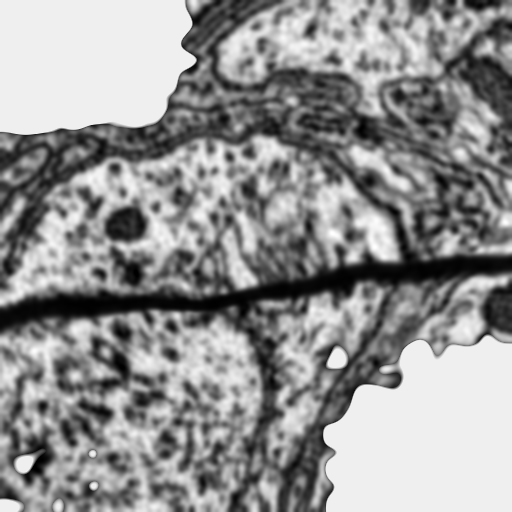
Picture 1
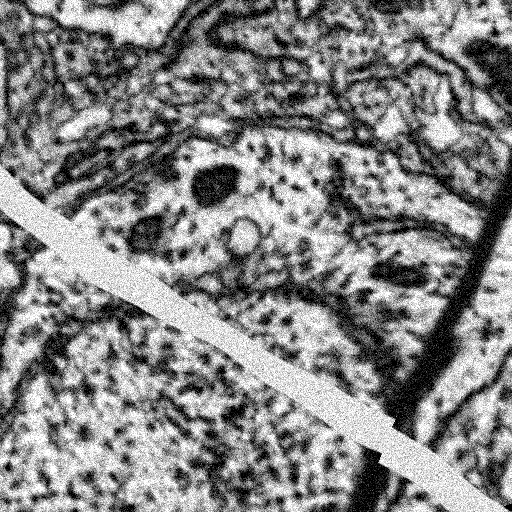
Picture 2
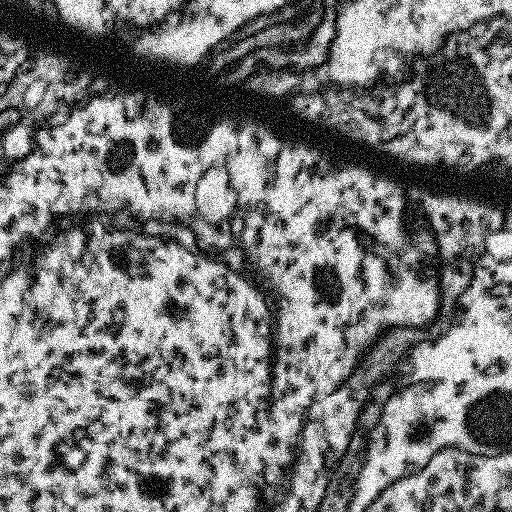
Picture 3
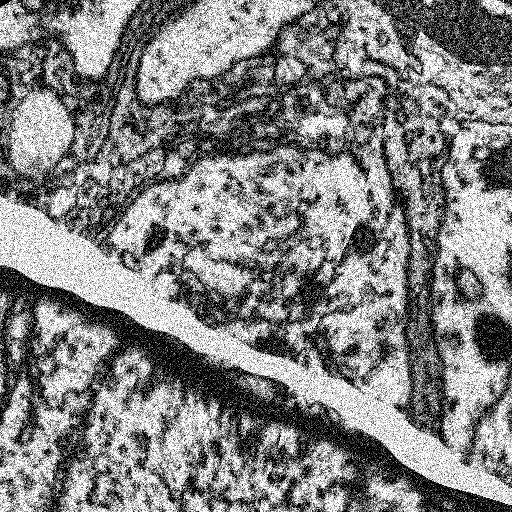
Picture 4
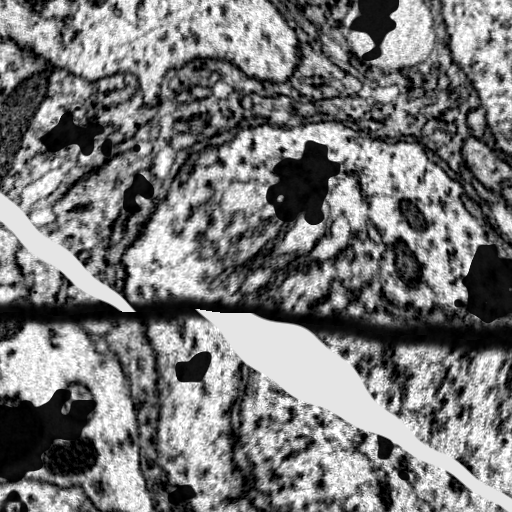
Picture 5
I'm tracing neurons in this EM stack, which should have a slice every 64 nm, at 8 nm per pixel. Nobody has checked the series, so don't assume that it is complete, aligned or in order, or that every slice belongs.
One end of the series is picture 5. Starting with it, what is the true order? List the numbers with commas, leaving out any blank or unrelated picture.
5, 1, 4, 3, 2

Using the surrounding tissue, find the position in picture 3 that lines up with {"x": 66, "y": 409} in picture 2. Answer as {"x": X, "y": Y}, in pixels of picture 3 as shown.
{"x": 36, "y": 304}

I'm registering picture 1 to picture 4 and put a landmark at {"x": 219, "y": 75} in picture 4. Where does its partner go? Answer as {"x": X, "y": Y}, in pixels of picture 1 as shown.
{"x": 319, "y": 72}

